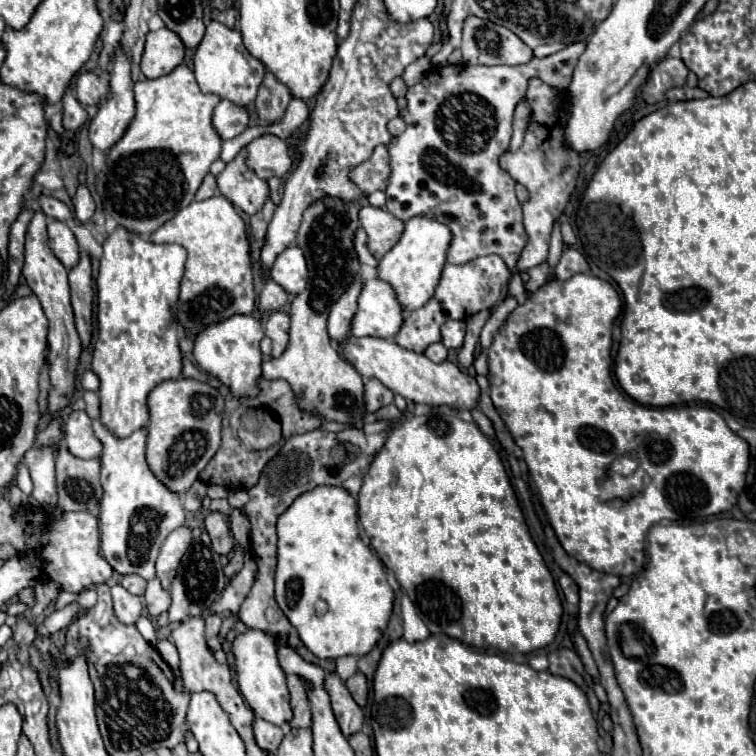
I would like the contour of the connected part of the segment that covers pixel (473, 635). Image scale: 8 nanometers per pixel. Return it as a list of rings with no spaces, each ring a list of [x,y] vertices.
[[[435,407],[429,415],[423,417],[413,417],[405,423],[401,423],[397,429],[393,429],[393,433],[387,437],[383,449],[375,455],[373,463],[369,465],[369,471],[365,475],[363,487],[357,495],[357,503],[359,503],[359,521],[371,541],[371,547],[377,551],[377,555],[381,557],[381,561],[385,563],[387,569],[391,569],[395,573],[395,579],[399,581],[401,589],[409,595],[409,599],[415,603],[415,607],[419,609],[425,625],[429,627],[429,631],[433,635],[445,633],[453,639],[463,641],[465,645],[471,645],[475,649],[497,649],[497,651],[507,651],[507,653],[531,653],[537,651],[545,645],[549,645],[557,631],[559,631],[559,623],[561,623],[561,615],[563,615],[563,607],[561,607],[561,599],[555,587],[555,581],[537,549],[537,545],[533,543],[527,523],[523,519],[523,513],[519,509],[519,503],[515,499],[513,487],[509,483],[509,477],[505,473],[505,467],[495,451],[495,447],[489,443],[489,439],[479,431],[477,425],[473,423],[465,423],[463,419],[459,419],[457,413],[453,413],[447,407]]]

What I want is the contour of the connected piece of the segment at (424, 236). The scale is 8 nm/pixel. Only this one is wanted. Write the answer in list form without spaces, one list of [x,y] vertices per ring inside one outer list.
[[[417,215],[415,219],[405,221],[405,231],[403,231],[401,239],[379,261],[379,277],[395,289],[403,309],[407,309],[407,311],[419,309],[431,299],[431,295],[435,293],[435,287],[441,279],[449,243],[451,243],[451,229],[443,227],[443,223],[439,223],[437,219]]]

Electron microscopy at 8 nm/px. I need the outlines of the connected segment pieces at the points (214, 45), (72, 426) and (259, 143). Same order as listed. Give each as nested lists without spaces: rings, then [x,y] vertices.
[[[209,21],[205,37],[195,49],[195,79],[203,93],[215,93],[221,99],[229,99],[237,105],[251,105],[255,101],[257,89],[265,77],[265,67],[259,59],[255,59],[243,45],[241,33],[231,29],[219,21]]]
[[[71,411],[71,415],[65,421],[65,439],[63,445],[81,459],[95,459],[103,451],[103,443],[93,433],[91,419],[85,411]]]
[[[293,131],[289,139],[279,139],[275,135],[263,135],[247,145],[249,157],[247,165],[263,179],[283,177],[293,169],[295,149],[301,145],[303,135]]]

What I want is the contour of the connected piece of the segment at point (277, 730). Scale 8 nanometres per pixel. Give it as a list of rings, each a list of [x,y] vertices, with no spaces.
[[[257,719],[253,729],[255,729],[257,745],[259,745],[261,749],[269,751],[269,753],[275,753],[275,751],[277,751],[277,747],[279,747],[279,743],[281,743],[281,741],[283,741],[283,737],[285,737],[285,733],[283,733],[283,729],[281,729],[281,727],[271,725],[271,723],[263,721],[263,719]]]

